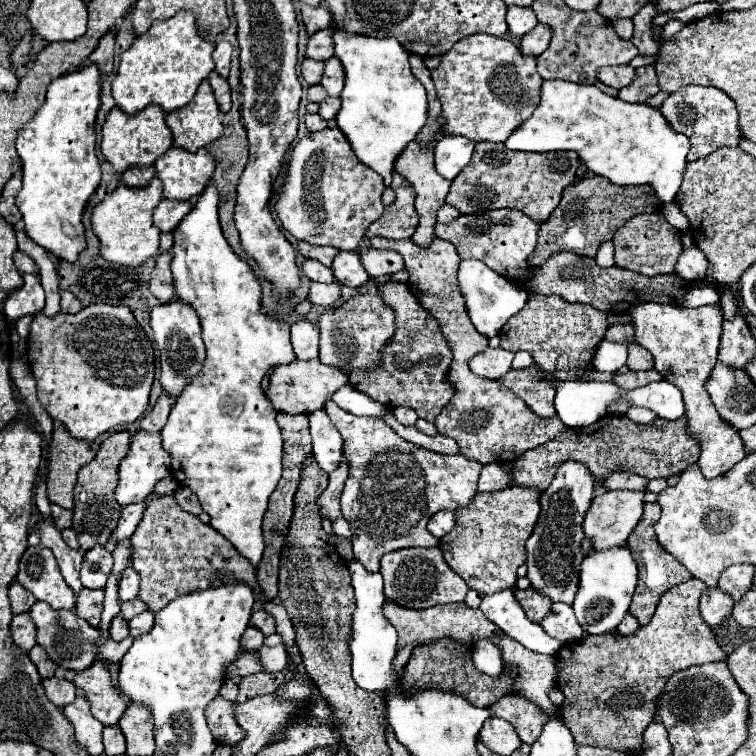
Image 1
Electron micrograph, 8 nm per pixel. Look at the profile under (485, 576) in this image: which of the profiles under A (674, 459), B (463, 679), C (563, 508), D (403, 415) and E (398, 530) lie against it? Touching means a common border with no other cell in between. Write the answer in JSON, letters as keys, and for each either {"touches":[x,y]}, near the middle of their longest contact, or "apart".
{"A":{"touches":[526,486]},"B":"apart","C":{"touches":[533,527]},"D":"apart","E":{"touches":[468,504]}}

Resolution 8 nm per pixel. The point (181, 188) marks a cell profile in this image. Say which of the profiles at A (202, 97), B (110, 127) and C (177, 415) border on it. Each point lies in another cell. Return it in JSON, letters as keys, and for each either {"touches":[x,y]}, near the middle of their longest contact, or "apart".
{"A":{"touches":[188,150]},"B":{"touches":[163,155]},"C":{"touches":[202,192]}}

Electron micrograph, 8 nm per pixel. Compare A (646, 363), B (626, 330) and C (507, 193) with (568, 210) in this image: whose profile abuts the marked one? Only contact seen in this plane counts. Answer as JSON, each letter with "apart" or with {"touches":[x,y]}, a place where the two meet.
{"A":"apart","B":"apart","C":{"touches":[559,201]}}

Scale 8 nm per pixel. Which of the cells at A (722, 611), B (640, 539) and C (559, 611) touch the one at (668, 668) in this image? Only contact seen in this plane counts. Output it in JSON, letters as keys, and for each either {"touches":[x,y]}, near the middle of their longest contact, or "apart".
{"A":{"touches":[700,612]},"B":{"touches":[661,597]},"C":{"touches":[572,642]}}

